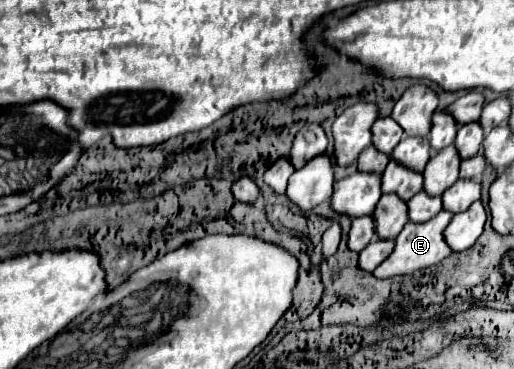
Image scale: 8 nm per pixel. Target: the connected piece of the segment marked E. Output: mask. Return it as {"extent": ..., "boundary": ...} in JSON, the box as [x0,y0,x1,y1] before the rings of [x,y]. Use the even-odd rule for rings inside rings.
{"extent":[373,210,453,278],"boundary":[[[441,210],[433,220],[423,222],[423,224],[413,224],[407,222],[405,228],[401,230],[401,234],[395,238],[395,248],[393,252],[373,270],[375,278],[393,278],[393,276],[405,276],[405,274],[413,274],[421,268],[429,268],[433,264],[439,264],[443,258],[447,258],[451,254],[449,246],[445,246],[445,238],[443,238],[443,230],[449,224],[453,216],[445,210]]]}

